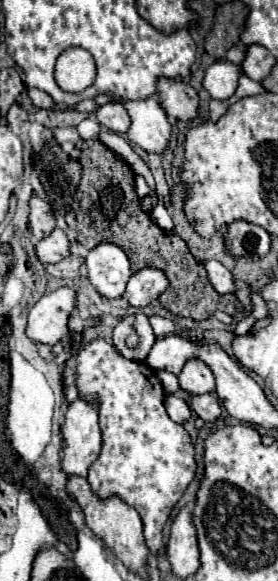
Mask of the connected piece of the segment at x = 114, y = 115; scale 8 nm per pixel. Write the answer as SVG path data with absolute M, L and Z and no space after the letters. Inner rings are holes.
M104 104L98 108L96 118L102 126L116 134L124 134L130 128L130 116L128 110L122 104Z

